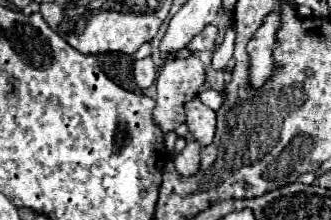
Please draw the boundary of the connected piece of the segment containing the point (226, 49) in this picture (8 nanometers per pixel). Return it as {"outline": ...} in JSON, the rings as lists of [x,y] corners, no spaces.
{"outline":[[[229,26],[223,44],[213,52],[213,68],[215,70],[225,70],[227,62],[233,58],[233,44],[235,44],[235,30],[233,30],[233,26]]]}

